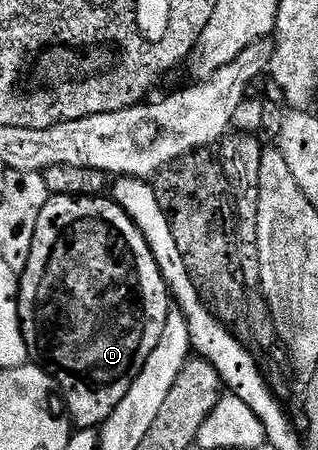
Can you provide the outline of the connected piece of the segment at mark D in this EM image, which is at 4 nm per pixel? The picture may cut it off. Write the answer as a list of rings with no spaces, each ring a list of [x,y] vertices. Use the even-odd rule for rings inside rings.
[[[51,195],[47,205],[39,216],[39,223],[35,228],[35,237],[31,246],[30,260],[27,261],[25,271],[19,275],[19,290],[17,293],[17,308],[21,318],[21,332],[27,341],[30,352],[37,355],[42,364],[53,363],[52,370],[66,371],[65,383],[69,386],[69,392],[63,398],[64,406],[67,408],[67,415],[78,428],[97,429],[104,423],[111,413],[127,397],[127,389],[139,377],[143,365],[147,365],[147,357],[155,353],[155,347],[159,345],[159,339],[163,337],[163,329],[167,325],[167,317],[171,310],[171,292],[161,275],[159,265],[153,256],[153,250],[149,248],[145,234],[133,223],[132,217],[128,215],[117,203],[109,197],[98,197],[96,195]]]

